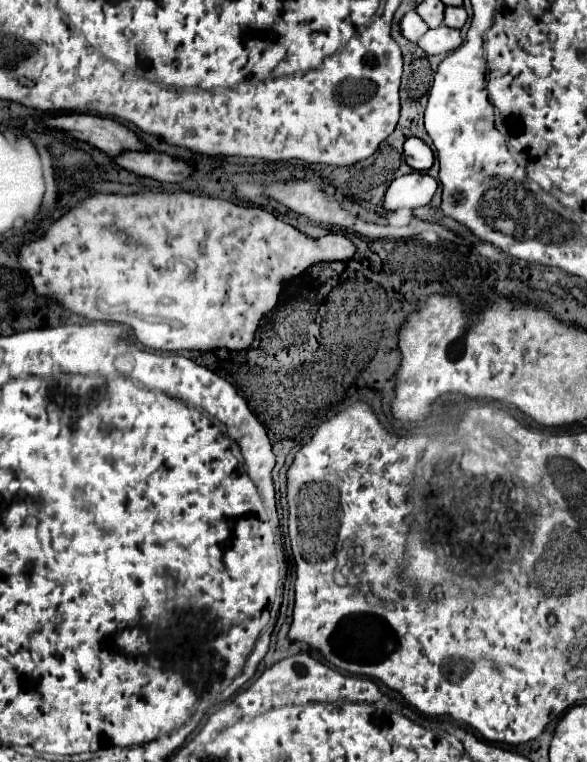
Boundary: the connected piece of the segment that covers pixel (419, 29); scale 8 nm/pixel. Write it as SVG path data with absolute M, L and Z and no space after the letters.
M410 10L404 14L402 22L400 22L400 32L404 38L408 38L410 42L418 42L418 38L428 32L428 24L422 22L422 18L416 14L416 10Z

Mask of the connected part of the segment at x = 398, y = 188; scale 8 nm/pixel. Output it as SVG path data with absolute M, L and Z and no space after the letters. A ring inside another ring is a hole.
M412 172L400 176L388 186L384 196L384 208L398 210L426 206L432 200L436 188L438 188L436 180L426 172Z

